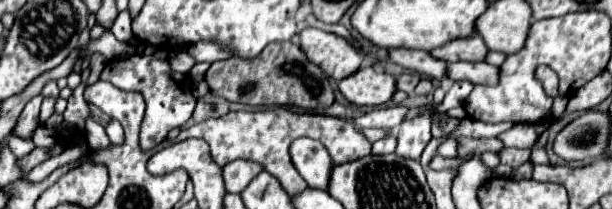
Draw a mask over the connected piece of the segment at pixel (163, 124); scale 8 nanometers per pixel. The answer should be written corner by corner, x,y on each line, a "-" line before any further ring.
134,55
128,59
108,61
100,79
108,81
114,87
120,87
124,91
142,93
142,97
146,101
146,115
144,115
142,131
140,131
140,147
144,151
148,151
148,149
156,147
160,141
164,141
170,129
182,127
192,117
194,107
196,107
196,99
190,91
188,77
172,71
166,59
158,59
154,55
150,55
150,57

